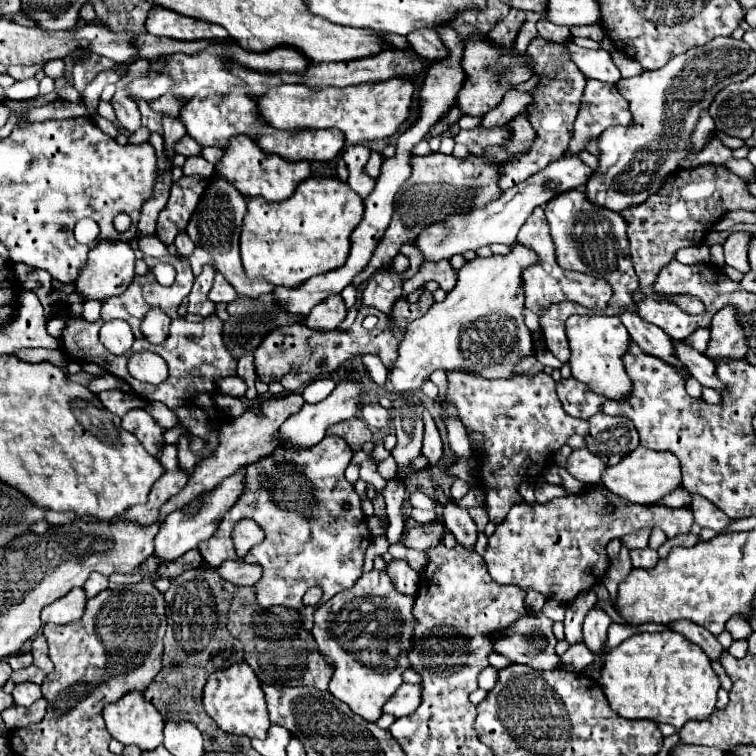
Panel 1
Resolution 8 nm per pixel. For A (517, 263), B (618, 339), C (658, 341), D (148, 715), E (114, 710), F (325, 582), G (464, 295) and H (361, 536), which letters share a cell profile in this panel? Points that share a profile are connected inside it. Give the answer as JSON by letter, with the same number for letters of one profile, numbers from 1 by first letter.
{"A":1,"B":2,"C":3,"D":4,"E":4,"F":5,"G":1,"H":5}

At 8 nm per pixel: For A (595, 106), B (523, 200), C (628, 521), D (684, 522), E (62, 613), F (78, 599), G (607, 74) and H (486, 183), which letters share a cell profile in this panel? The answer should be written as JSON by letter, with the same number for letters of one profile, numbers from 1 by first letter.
{"A":1,"B":2,"C":3,"D":3,"E":4,"F":4,"G":5,"H":6}

